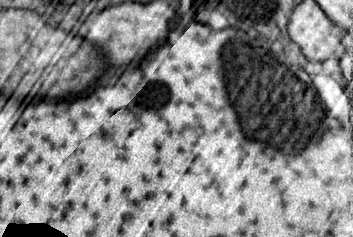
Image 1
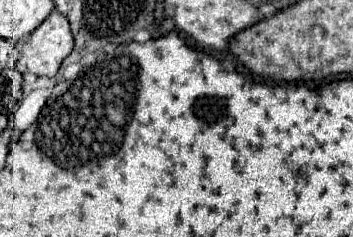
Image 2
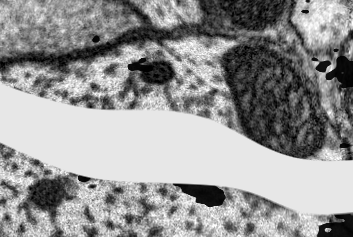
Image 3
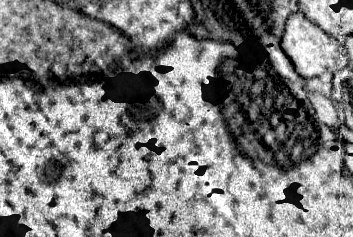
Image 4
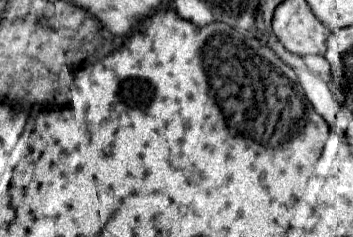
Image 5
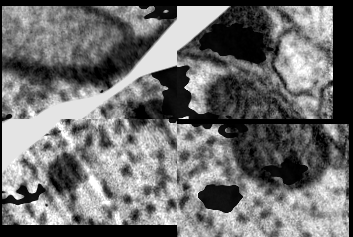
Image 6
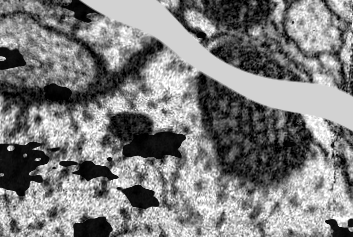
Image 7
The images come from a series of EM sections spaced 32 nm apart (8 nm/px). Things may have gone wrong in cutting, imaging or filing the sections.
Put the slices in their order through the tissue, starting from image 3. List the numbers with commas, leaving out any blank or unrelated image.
3, 6, 4, 2, 1, 7, 5

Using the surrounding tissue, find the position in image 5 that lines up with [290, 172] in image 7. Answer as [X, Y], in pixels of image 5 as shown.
[294, 140]

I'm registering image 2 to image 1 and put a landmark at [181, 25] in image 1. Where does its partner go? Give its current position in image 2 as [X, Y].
[161, 11]

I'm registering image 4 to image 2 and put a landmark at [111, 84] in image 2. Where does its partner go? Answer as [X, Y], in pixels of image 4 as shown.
[241, 84]

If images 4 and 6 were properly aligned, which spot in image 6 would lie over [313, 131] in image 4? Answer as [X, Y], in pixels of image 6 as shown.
[319, 147]

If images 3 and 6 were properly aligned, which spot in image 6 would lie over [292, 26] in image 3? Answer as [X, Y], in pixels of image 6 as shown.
[276, 71]

